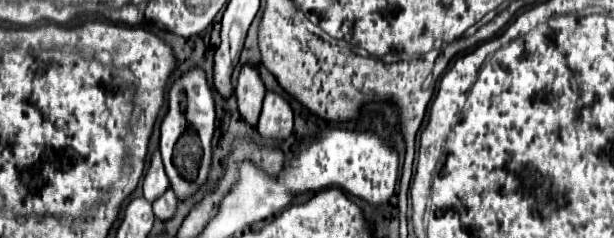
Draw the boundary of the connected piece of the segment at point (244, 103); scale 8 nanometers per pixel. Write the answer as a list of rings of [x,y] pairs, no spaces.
[[[252,65],[242,67],[242,73],[240,73],[238,85],[236,85],[236,99],[238,99],[240,117],[250,127],[258,125],[258,117],[260,117],[264,93],[266,93],[266,89],[262,85],[262,79],[260,79],[258,71]]]

